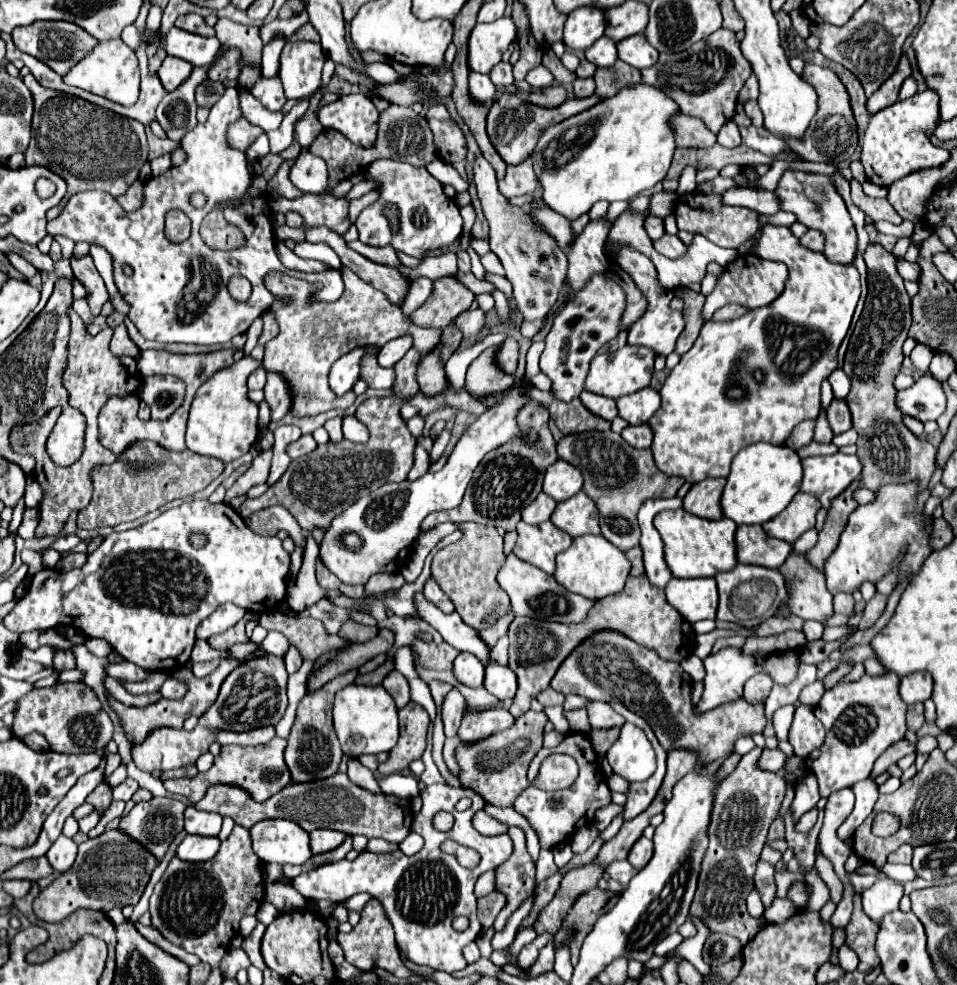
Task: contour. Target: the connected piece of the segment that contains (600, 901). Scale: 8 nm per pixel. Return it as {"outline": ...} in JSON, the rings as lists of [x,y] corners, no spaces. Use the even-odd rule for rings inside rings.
{"outline":[[[598,887],[594,889],[588,889],[584,893],[580,893],[576,897],[576,901],[572,903],[572,907],[568,909],[564,921],[562,921],[562,933],[558,933],[554,937],[554,943],[556,947],[562,945],[564,937],[566,937],[566,931],[568,927],[574,927],[576,933],[572,935],[572,941],[570,941],[570,951],[572,951],[572,965],[576,965],[578,961],[578,953],[580,953],[580,947],[586,939],[586,935],[592,931],[594,923],[604,915],[608,913],[608,909],[614,905],[614,893],[608,893],[608,891],[602,891]]]}

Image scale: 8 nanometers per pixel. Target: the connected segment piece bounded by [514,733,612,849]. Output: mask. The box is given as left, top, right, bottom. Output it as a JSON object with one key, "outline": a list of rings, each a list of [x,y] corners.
{"outline":[[[568,733],[566,739],[558,747],[540,749],[538,755],[530,763],[530,771],[528,771],[528,781],[530,783],[538,775],[538,769],[540,769],[540,763],[544,761],[544,757],[548,757],[552,753],[566,753],[566,755],[572,755],[578,761],[580,775],[578,775],[576,783],[568,789],[562,789],[562,791],[542,791],[534,785],[528,785],[514,803],[514,809],[530,821],[532,829],[536,831],[536,835],[540,839],[542,849],[554,849],[558,843],[568,841],[580,827],[586,827],[594,821],[594,813],[600,807],[606,807],[608,803],[612,803],[610,789],[606,785],[606,777],[602,775],[602,771],[598,767],[598,761],[596,761],[596,753],[594,753],[594,749],[592,749],[592,745],[590,745],[590,741],[584,733]]]}

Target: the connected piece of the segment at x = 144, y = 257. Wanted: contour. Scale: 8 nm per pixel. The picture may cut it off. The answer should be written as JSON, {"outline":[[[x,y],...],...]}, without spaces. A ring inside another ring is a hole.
{"outline":[[[226,89],[224,95],[220,97],[220,101],[210,109],[210,117],[206,123],[198,123],[182,141],[180,145],[184,147],[186,153],[186,161],[178,167],[170,167],[164,175],[160,177],[152,177],[146,181],[146,199],[144,205],[138,211],[126,213],[118,201],[114,197],[110,197],[104,191],[84,191],[84,193],[76,193],[66,207],[62,209],[62,213],[48,221],[48,233],[50,235],[64,235],[72,241],[88,241],[92,245],[100,245],[104,247],[112,257],[114,257],[114,281],[116,287],[120,291],[120,295],[124,297],[124,301],[130,305],[128,311],[128,319],[138,327],[138,331],[142,333],[142,337],[152,339],[152,341],[160,341],[160,343],[194,343],[194,345],[220,345],[220,343],[228,343],[232,337],[246,333],[248,327],[252,325],[252,321],[256,317],[260,317],[274,301],[272,293],[268,293],[268,289],[264,287],[264,275],[270,271],[284,271],[290,277],[308,281],[308,283],[320,283],[322,287],[314,293],[316,301],[324,301],[324,303],[332,303],[338,301],[338,297],[344,293],[344,283],[342,283],[342,275],[336,269],[324,271],[324,273],[302,273],[302,271],[292,271],[286,269],[278,255],[276,255],[276,245],[274,245],[274,237],[272,237],[272,225],[270,223],[256,223],[258,221],[258,213],[252,209],[252,199],[246,199],[246,191],[248,191],[248,167],[246,167],[246,155],[242,155],[236,149],[228,149],[226,143],[226,129],[232,121],[238,121],[242,117],[240,113],[240,105],[238,105],[238,89]],[[192,193],[202,193],[206,197],[206,205],[202,209],[196,209],[190,205],[190,195]],[[242,199],[240,207],[224,207],[224,219],[238,227],[244,233],[246,243],[238,249],[232,251],[218,251],[218,249],[210,249],[198,229],[202,219],[214,209],[216,203],[228,203],[228,201],[238,201]],[[170,209],[180,209],[184,211],[190,221],[192,221],[192,235],[182,241],[182,243],[170,243],[164,237],[164,215]],[[234,257],[238,259],[238,269],[232,269],[232,265],[228,263],[228,259]],[[122,265],[130,265],[134,269],[134,273],[128,277],[122,273]],[[232,275],[242,275],[252,283],[252,297],[246,303],[236,303],[230,293],[228,293],[228,279]]]}

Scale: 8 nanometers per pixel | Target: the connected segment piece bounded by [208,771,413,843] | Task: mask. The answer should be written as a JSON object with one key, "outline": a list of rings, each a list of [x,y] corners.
{"outline":[[[340,771],[330,779],[312,781],[308,785],[292,783],[286,787],[286,791],[276,793],[276,797],[264,803],[254,801],[248,791],[234,785],[212,785],[208,791],[212,793],[208,797],[218,797],[218,815],[228,815],[242,827],[250,827],[260,819],[282,817],[298,823],[308,833],[314,829],[334,829],[346,835],[364,835],[368,839],[380,837],[390,843],[402,843],[404,837],[410,833],[413,821],[410,799],[400,799],[396,795],[384,793],[370,793],[354,785],[348,779],[348,775]]]}

